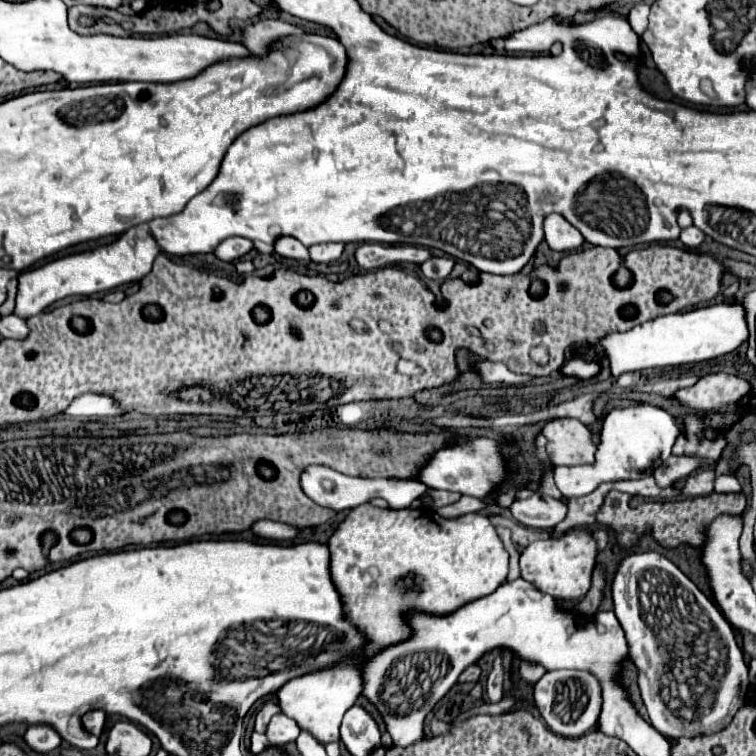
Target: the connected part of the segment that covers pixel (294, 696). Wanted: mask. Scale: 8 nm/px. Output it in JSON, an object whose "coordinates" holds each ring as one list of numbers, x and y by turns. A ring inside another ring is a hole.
{"coordinates":[[348,662,330,670,320,670,320,672,312,672,312,674,304,674,300,678,294,678,290,682,286,682,280,690,278,690,278,704,282,708,282,712,286,716,290,716,292,720,298,722,298,726,302,730,306,730,308,734,312,734,318,742,326,744,326,742,334,742,340,740,340,720,344,716,344,712,354,706,354,702,358,700,362,692,362,672,360,666,356,662]]}

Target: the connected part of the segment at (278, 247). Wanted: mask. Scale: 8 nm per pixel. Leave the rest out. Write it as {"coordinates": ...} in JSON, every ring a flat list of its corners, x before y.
{"coordinates":[[282,236,282,238,276,238,274,242,274,250,284,256,284,258,294,258,294,260,308,260,308,248,298,242,296,238,292,236]]}

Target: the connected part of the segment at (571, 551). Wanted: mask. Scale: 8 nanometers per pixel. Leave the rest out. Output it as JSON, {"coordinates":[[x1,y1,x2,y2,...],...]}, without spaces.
{"coordinates":[[574,528,560,538,536,540,530,546,526,546,520,554,520,572,524,580,534,584,544,594,550,594,560,600,580,600,590,588,596,556,598,544,592,532,584,528]]}

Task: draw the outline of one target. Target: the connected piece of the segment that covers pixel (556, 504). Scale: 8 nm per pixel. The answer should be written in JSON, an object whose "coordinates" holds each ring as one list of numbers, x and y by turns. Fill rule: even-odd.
{"coordinates":[[532,494,526,500,516,500,510,506,512,516,528,526,528,528,538,528,538,530,552,530,558,522,564,520,566,516,566,502,544,496,544,494]]}

